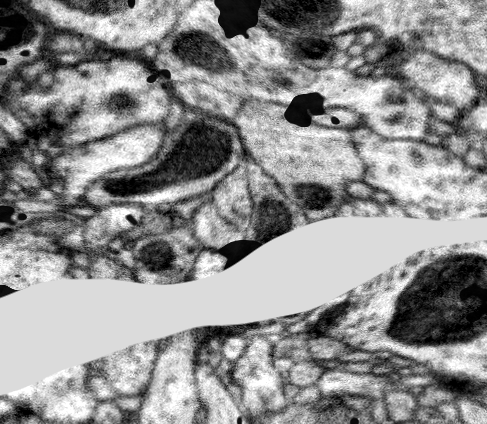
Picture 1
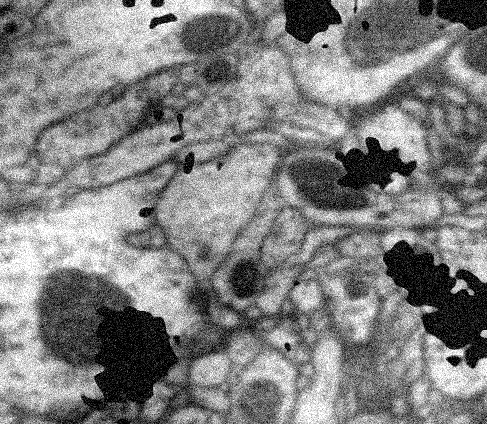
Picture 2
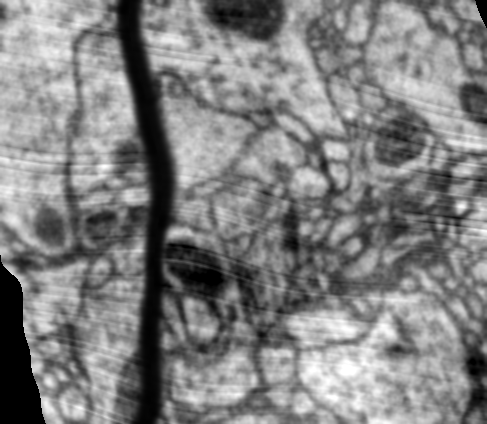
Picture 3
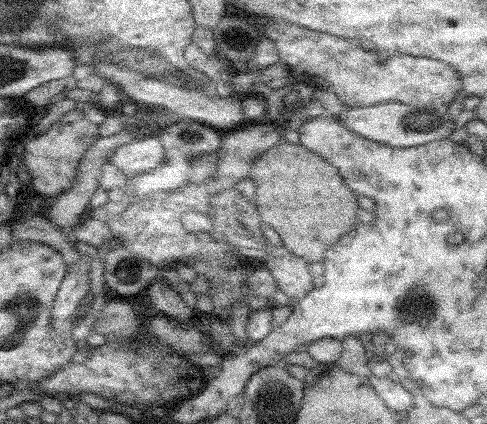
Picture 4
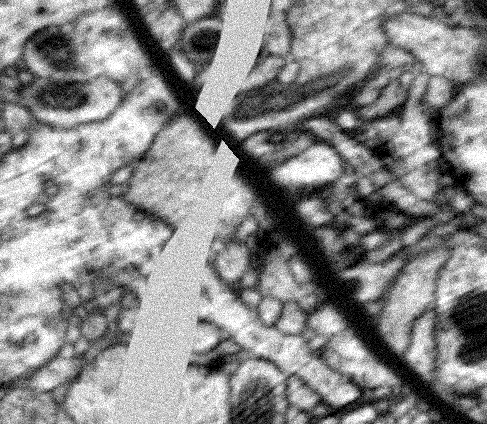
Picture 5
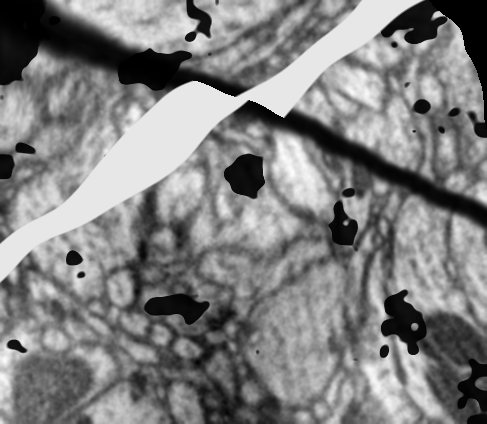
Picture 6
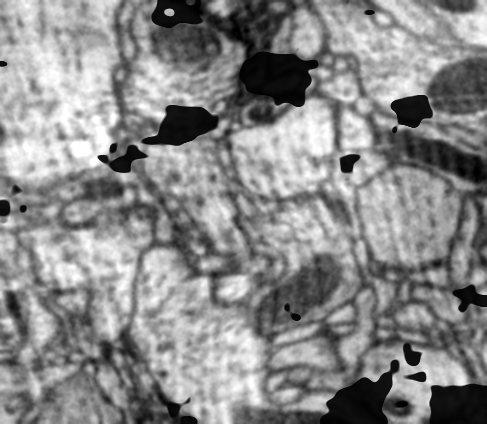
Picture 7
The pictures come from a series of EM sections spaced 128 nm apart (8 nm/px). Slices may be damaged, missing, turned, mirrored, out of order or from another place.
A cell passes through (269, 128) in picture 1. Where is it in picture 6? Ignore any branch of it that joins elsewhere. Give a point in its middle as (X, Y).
(294, 335)

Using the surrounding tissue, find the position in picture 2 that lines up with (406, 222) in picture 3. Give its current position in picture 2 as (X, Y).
(357, 396)

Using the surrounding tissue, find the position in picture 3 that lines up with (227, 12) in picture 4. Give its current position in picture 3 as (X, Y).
(73, 249)

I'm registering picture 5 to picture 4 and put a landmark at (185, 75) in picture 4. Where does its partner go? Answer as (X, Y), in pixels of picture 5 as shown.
(293, 89)

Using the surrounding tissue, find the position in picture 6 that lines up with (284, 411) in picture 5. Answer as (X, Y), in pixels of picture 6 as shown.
(61, 348)

